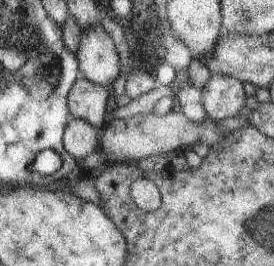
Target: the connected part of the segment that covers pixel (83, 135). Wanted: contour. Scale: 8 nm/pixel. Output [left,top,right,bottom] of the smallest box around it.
[62,117,100,161]

